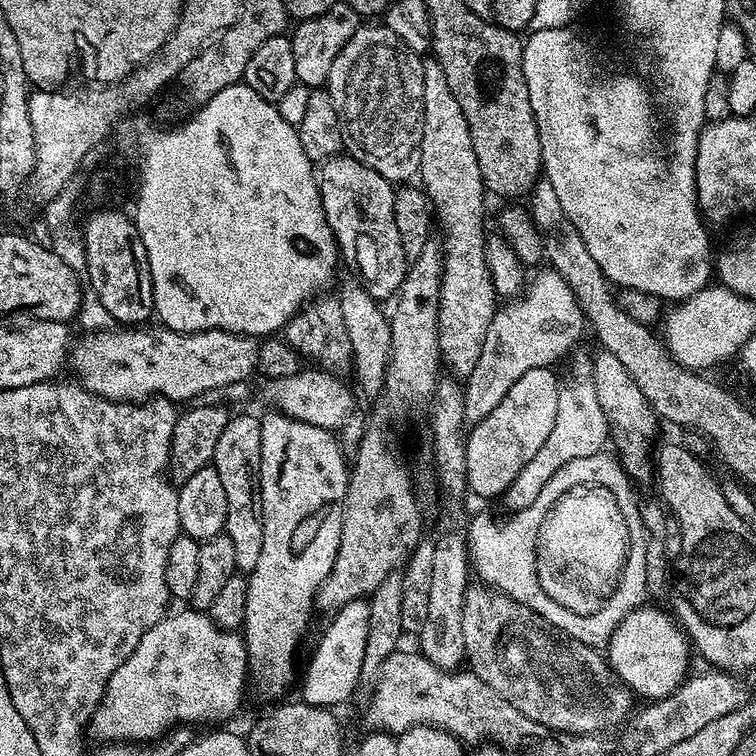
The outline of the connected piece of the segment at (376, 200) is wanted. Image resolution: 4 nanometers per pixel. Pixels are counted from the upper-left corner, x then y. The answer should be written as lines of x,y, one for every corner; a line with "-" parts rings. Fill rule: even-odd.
337,154
323,161
318,168
320,197
326,222
336,235
339,251
356,263
359,279
377,302
391,301
399,293
409,261
404,259
398,225
394,222
393,181
382,178
378,170
370,170
353,156

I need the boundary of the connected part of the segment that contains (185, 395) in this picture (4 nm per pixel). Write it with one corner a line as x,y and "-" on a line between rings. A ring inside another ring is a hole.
120,326
115,330
89,331
77,344
75,341
70,352
70,364
80,371
83,387
103,400
113,400
115,404
135,404
153,398
179,402
192,400
215,388
227,389
229,384
247,381
247,376
256,372
258,344
251,336
223,332
217,328
209,332
175,332
163,326
148,327
152,326

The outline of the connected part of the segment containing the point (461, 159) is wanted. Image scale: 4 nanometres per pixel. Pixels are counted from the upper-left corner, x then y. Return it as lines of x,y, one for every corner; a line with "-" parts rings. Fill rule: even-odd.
435,58
424,60
422,106
424,107
424,133
422,134
422,158
418,180
432,202
434,220
438,225
439,235
442,237
444,254
438,308
440,355
443,367
447,371
449,368
452,371
449,373
453,377
466,378
474,374
474,366
478,366
478,358
482,358
486,330
490,330
490,322
498,307
496,287
488,269
488,245
486,231
484,232
486,189
482,170
478,170
478,158
474,158
474,142
470,142
470,126
466,126
466,114
462,114
462,106
458,106
458,98
454,98
454,90
450,90
450,82
446,82
446,74
442,74
442,66

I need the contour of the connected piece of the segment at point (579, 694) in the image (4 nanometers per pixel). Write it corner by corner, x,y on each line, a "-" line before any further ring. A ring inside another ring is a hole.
487,583
468,585
462,606
462,639
466,641
464,658
470,671
482,678
490,690
498,690
514,710
545,730
571,732
574,736
604,734
607,728
619,729
633,715
634,693
616,675
599,647
578,642
567,631
545,622
535,607
510,598

